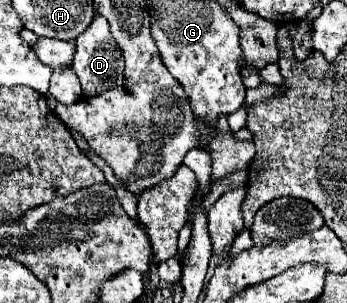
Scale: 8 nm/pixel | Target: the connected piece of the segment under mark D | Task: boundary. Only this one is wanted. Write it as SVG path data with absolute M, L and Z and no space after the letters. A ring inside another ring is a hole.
M94 16L94 18L96 20L74 42L76 44L76 54L74 54L72 70L76 72L86 98L98 96L100 92L106 92L110 88L118 88L118 86L124 84L124 56L122 56L122 50L114 42L114 38L108 30L106 18L104 16Z

